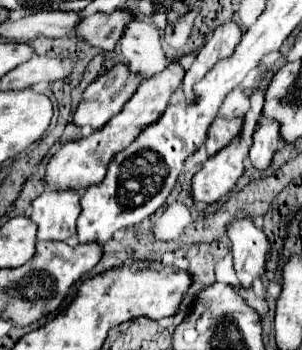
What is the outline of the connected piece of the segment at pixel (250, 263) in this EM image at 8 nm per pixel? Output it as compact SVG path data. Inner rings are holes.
M250 215L232 219L226 229L232 245L236 275L244 287L250 287L252 281L264 273L270 243L264 231L254 225L254 219Z

